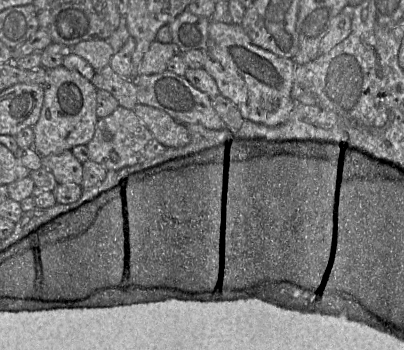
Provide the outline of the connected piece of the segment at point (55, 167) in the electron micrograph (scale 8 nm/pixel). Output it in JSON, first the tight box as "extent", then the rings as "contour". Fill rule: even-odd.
{"extent":[41,150,83,184],"contour":[[[66,150],[57,155],[41,158],[42,167],[52,173],[58,184],[78,184],[83,180],[83,164]]]}

